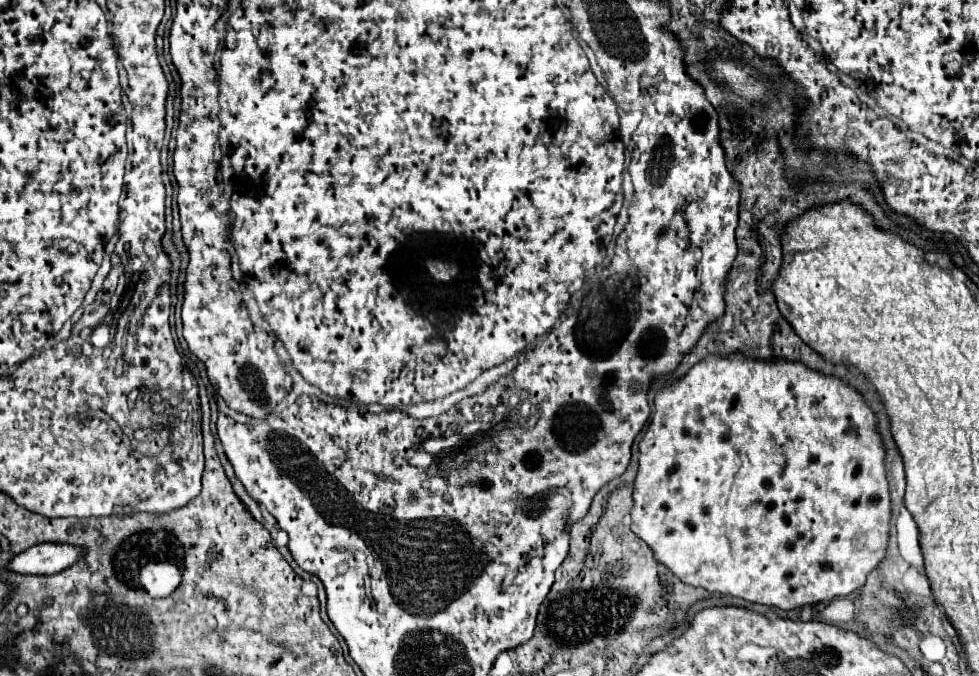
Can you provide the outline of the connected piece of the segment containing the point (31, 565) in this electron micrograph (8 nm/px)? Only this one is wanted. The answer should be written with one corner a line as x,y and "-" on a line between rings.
40,544
32,546
20,554
16,554
8,570
16,574
32,574
32,576
48,576
58,574
64,568
72,566
82,556
82,548
70,544

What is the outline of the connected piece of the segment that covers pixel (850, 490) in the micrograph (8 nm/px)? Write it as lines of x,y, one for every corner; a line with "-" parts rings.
742,354
706,356
694,364
680,380
660,388
654,396
652,422
640,442
640,468
634,480
632,532
644,540
656,560
664,564
684,584
708,592
730,594
754,604
794,610
806,604
830,602
848,596
864,586
866,576
884,560
890,538
890,486
886,478
886,448
878,432
878,420
864,396
846,380
826,376
788,360
748,360

